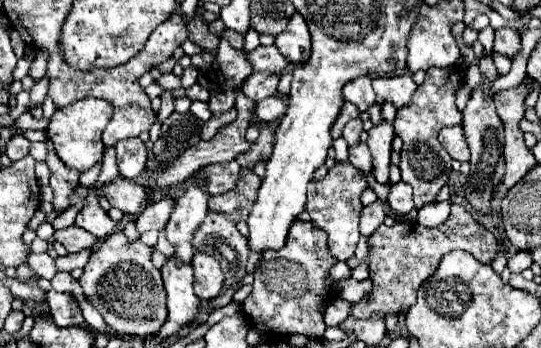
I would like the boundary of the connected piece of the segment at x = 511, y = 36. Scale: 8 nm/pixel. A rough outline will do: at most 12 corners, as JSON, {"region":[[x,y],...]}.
{"region":[[497,29],[493,51],[515,59],[521,39],[515,29]]}

